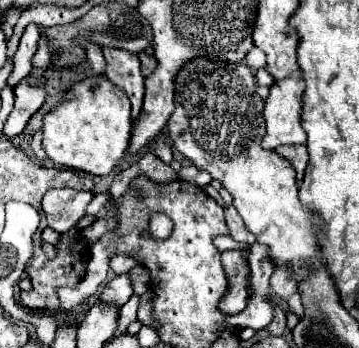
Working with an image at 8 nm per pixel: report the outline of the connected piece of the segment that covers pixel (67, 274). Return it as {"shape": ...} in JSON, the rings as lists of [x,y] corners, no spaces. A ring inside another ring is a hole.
{"shape":[[[45,215],[41,217],[41,225],[37,231],[37,239],[35,239],[35,249],[33,249],[33,257],[27,261],[27,275],[33,283],[33,289],[27,293],[21,293],[21,303],[27,309],[47,309],[47,311],[57,311],[59,309],[59,299],[57,299],[57,289],[59,287],[73,287],[77,285],[83,277],[85,277],[85,267],[87,267],[87,253],[73,253],[77,251],[77,245],[81,245],[81,231],[71,229],[69,233],[63,235],[63,241],[57,245],[57,257],[55,259],[47,259],[45,253],[41,251],[41,231],[45,229]]]}

